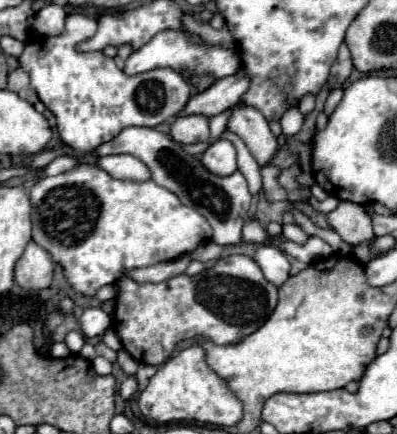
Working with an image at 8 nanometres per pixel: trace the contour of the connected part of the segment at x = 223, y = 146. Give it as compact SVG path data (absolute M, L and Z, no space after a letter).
M215 141L201 157L203 167L219 177L227 177L237 171L235 147L229 141Z

